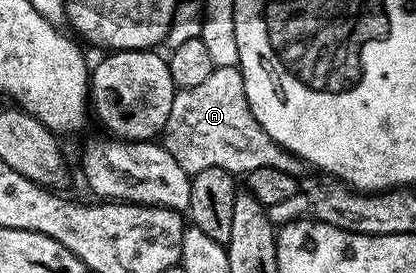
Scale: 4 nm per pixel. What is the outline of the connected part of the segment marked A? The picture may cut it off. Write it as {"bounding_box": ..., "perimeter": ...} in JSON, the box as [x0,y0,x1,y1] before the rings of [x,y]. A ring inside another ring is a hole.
{"bounding_box":[160,67,304,177],"perimeter":[[[215,67],[202,84],[192,85],[192,89],[175,90],[172,110],[168,112],[168,121],[162,130],[160,142],[176,164],[177,170],[190,177],[200,173],[200,169],[209,167],[224,169],[235,177],[245,176],[252,169],[284,169],[284,173],[298,177],[304,170],[302,160],[272,141],[256,117],[252,117],[252,109],[244,93],[242,72],[237,67]]]}

